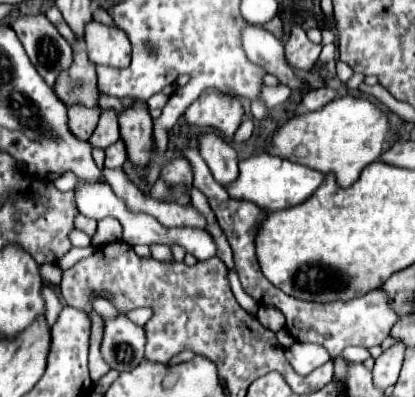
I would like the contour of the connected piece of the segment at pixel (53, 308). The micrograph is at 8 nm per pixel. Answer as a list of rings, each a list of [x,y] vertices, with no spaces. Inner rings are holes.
[[[45,286],[43,288],[43,296],[45,296],[45,306],[47,306],[47,314],[45,314],[45,320],[47,320],[47,326],[51,328],[53,324],[55,324],[55,318],[59,316],[59,312],[61,312],[61,302],[59,302],[59,298],[57,298],[57,294],[49,288],[49,286]]]

